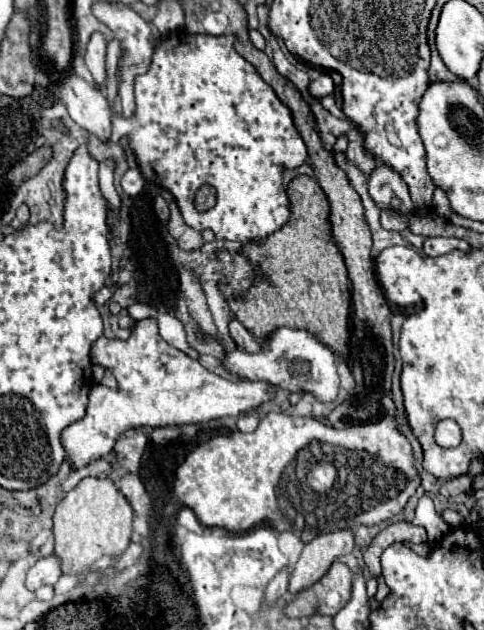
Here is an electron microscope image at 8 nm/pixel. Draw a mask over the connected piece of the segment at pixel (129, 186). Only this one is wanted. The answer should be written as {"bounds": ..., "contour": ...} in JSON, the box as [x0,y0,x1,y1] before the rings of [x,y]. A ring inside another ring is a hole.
{"bounds":[122,172,144,198],"contour":[[[126,172],[122,176],[122,188],[124,188],[124,194],[134,198],[140,194],[140,190],[144,188],[144,178],[140,172]]]}

